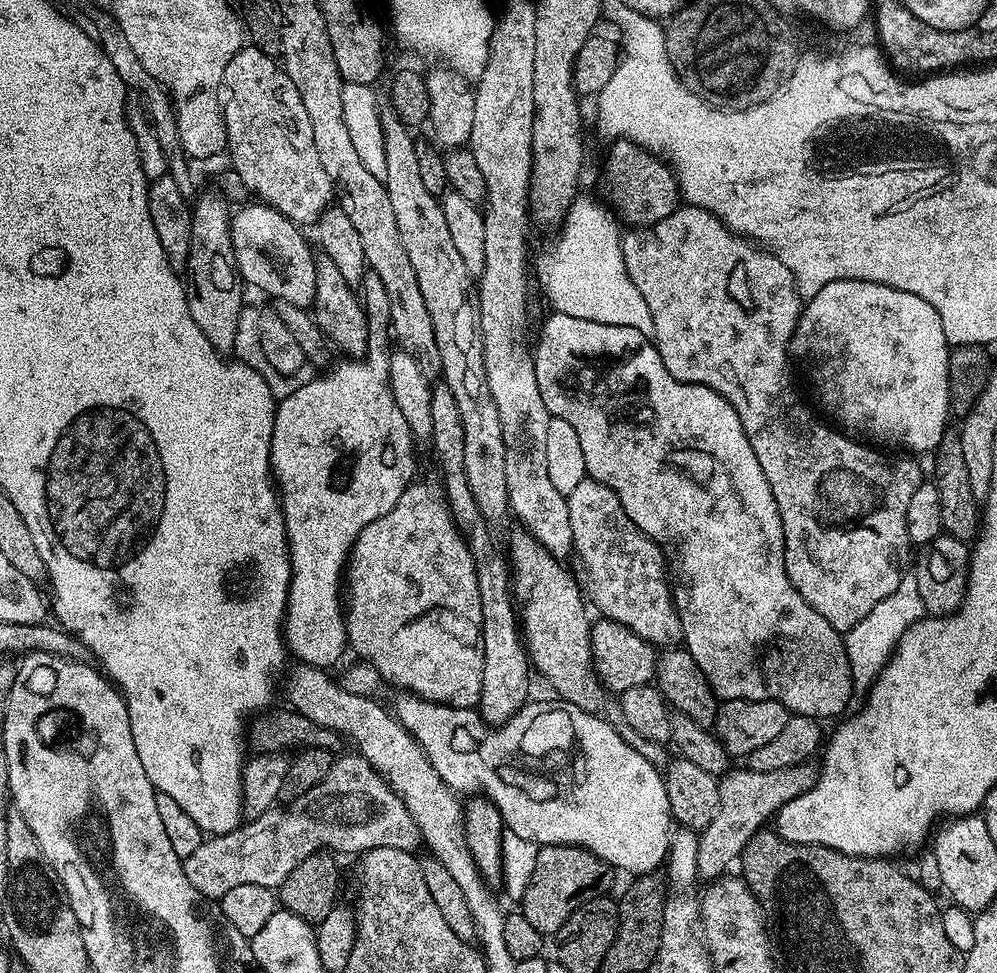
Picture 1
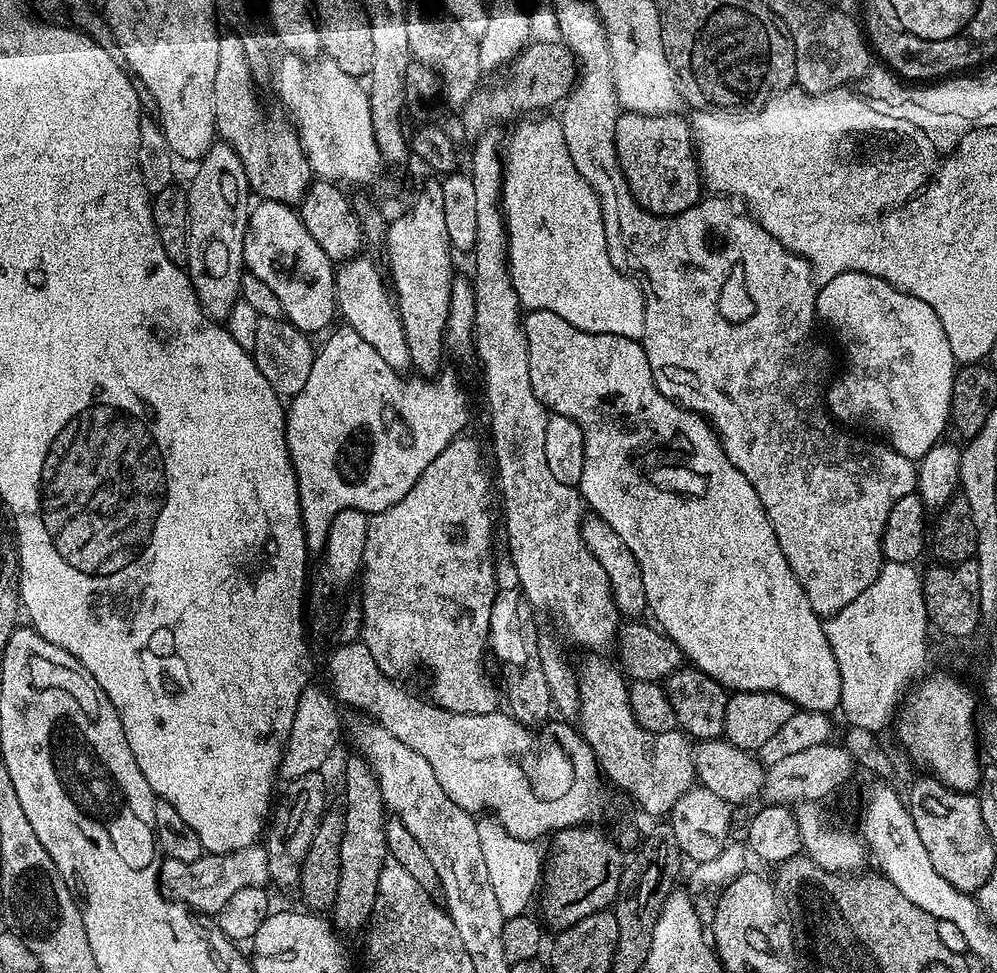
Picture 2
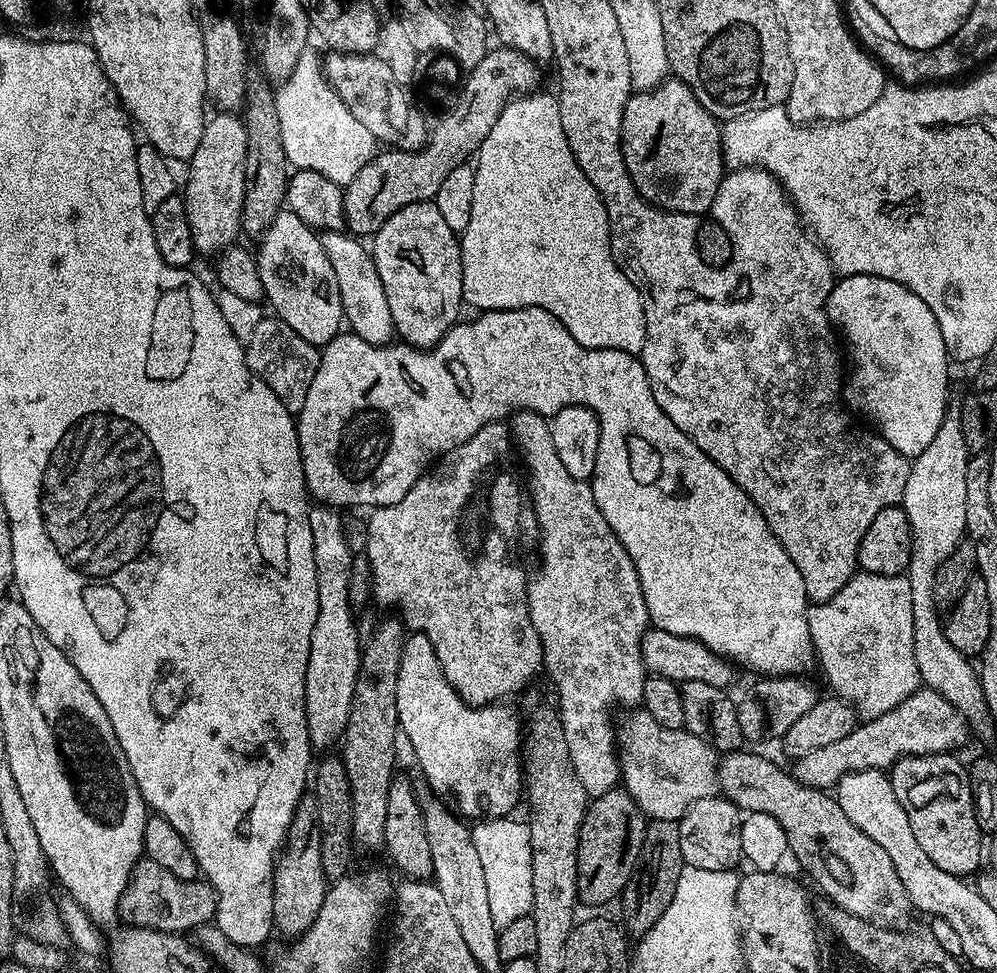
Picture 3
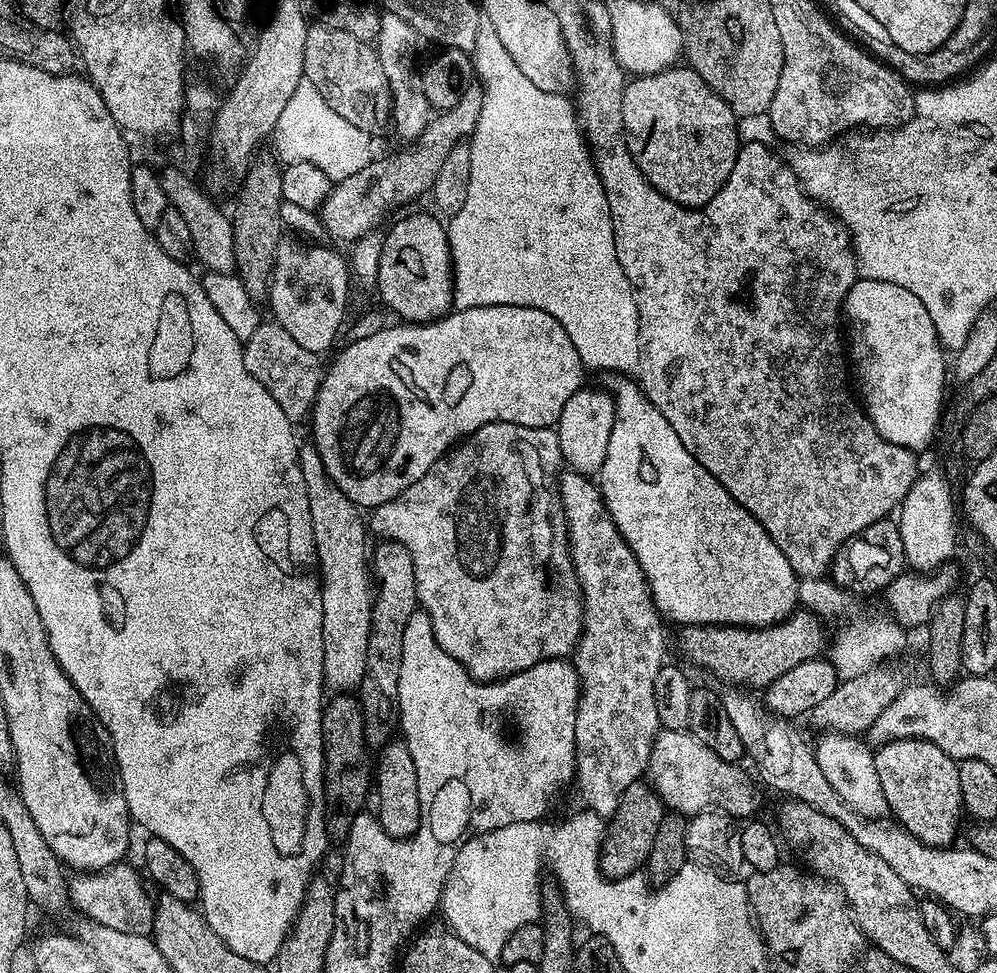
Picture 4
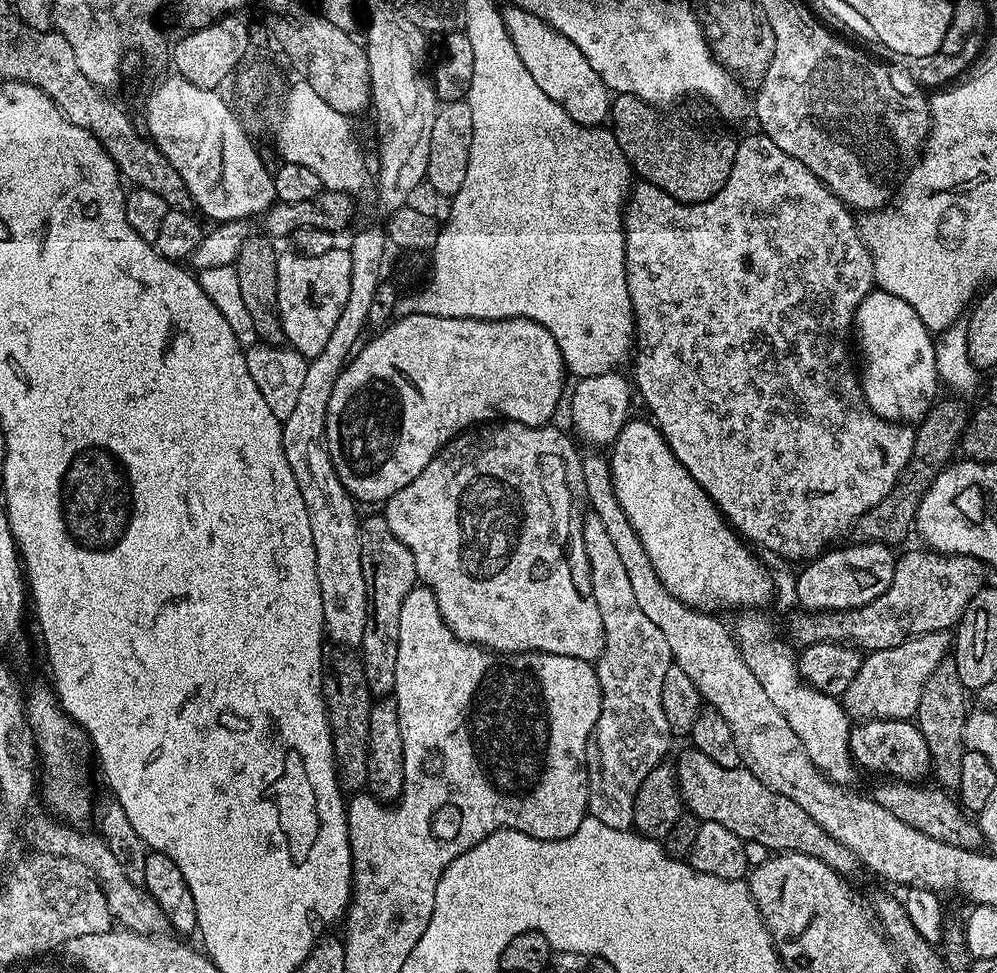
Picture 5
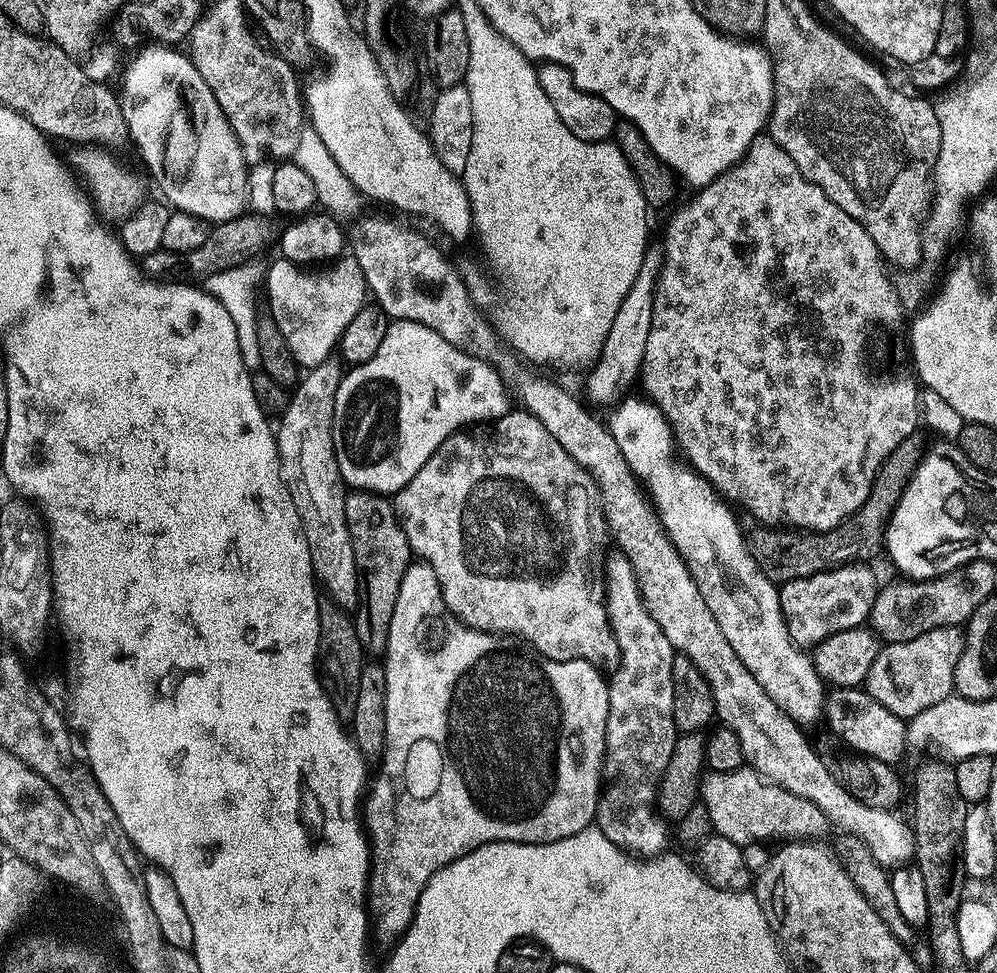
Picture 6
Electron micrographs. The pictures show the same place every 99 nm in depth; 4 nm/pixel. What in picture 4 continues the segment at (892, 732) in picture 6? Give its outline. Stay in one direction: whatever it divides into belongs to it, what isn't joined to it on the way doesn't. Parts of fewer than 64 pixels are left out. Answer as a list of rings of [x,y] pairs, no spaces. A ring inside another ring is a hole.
[[[918,738],[891,740],[875,749],[874,770],[878,770],[888,811],[898,818],[901,828],[931,848],[947,848],[957,843],[956,831],[960,828],[964,803],[962,786],[958,786],[958,763],[950,754],[934,746],[934,742]]]

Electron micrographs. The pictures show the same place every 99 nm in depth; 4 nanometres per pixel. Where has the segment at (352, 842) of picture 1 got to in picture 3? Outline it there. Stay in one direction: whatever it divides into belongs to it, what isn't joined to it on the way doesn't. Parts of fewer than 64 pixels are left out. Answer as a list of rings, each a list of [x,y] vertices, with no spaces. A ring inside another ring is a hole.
[[[141,858],[120,895],[118,916],[125,925],[152,928],[155,932],[184,934],[209,923],[216,914],[216,889],[203,878],[174,878],[170,870],[162,870],[158,862]]]

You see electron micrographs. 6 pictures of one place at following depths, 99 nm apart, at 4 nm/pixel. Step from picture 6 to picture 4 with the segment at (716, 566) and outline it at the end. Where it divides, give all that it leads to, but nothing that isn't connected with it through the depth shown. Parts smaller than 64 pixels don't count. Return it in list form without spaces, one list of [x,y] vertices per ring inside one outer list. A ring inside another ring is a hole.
[[[825,732],[814,744],[818,770],[826,782],[838,794],[849,812],[865,820],[879,820],[889,815],[886,794],[882,794],[882,782],[878,782],[878,770],[874,770],[874,752],[863,739],[843,736],[841,732]]]

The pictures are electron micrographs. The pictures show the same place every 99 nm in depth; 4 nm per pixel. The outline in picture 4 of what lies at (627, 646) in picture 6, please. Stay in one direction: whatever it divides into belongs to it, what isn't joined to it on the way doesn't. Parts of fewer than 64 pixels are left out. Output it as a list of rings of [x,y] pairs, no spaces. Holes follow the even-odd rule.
[[[564,470],[558,476],[558,499],[564,510],[564,521],[568,523],[568,553],[572,555],[584,602],[584,628],[574,653],[576,672],[580,676],[580,701],[574,722],[574,788],[580,791],[587,811],[611,818],[628,787],[645,775],[654,738],[661,730],[658,710],[654,707],[654,678],[666,663],[664,628],[660,625],[662,617],[656,611],[648,583],[644,581],[630,546],[626,546],[622,534],[614,526],[599,487],[589,477]]]

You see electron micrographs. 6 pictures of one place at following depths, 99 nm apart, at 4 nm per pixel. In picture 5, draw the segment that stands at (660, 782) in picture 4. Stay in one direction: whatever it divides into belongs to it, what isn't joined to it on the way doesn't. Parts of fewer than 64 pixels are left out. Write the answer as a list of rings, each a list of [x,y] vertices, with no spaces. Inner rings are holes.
[[[687,750],[674,760],[676,781],[680,787],[680,797],[684,799],[687,811],[693,812],[701,822],[709,820],[718,822],[718,826],[726,826],[730,834],[738,834],[738,838],[745,842],[762,842],[773,853],[801,852],[818,858],[818,862],[826,862],[830,870],[839,876],[852,878],[856,871],[861,871],[860,859],[842,846],[838,838],[830,838],[798,802],[790,802],[786,794],[778,794],[770,790],[760,779],[741,766],[727,768],[718,766],[706,754],[695,750]]]

